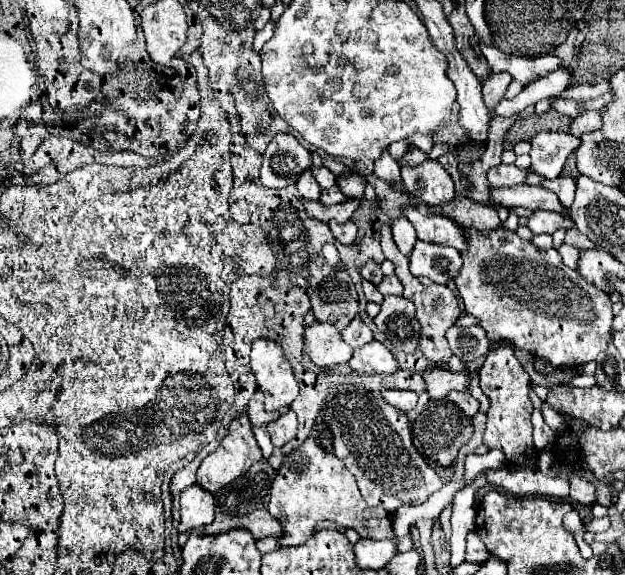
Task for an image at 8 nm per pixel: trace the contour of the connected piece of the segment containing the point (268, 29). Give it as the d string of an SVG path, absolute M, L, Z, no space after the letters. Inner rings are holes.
M269 20L267 25L259 32L256 33L255 40L253 43L254 50L260 53L263 45L273 36L274 34L274 23Z

